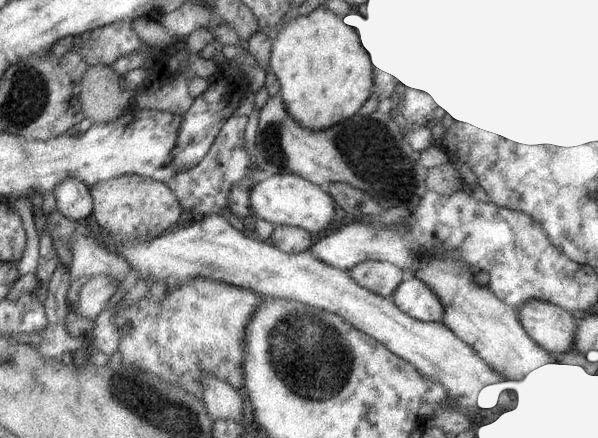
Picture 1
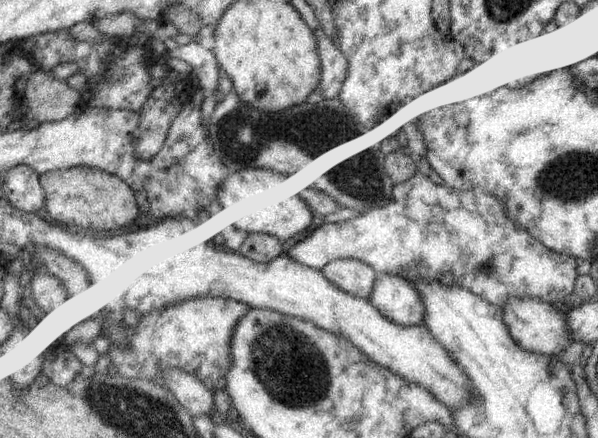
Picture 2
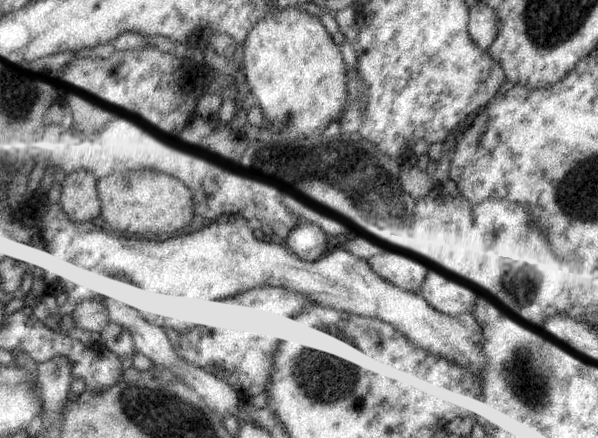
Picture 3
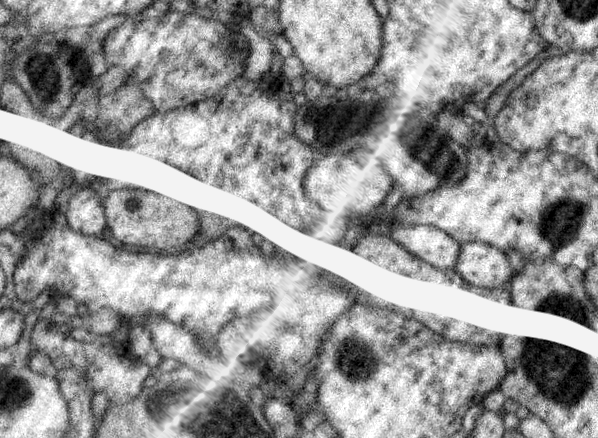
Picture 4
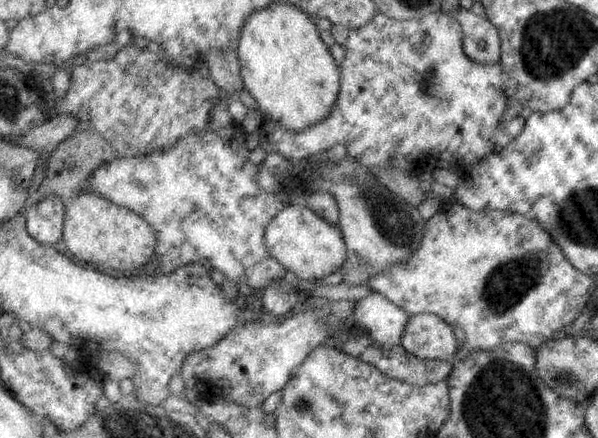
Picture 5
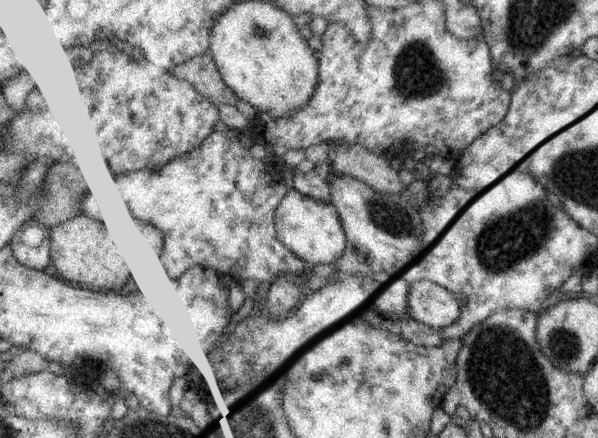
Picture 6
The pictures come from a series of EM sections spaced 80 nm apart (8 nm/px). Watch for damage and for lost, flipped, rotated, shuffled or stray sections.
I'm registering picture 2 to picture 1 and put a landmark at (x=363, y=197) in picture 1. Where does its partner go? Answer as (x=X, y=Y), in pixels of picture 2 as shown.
(x=333, y=196)

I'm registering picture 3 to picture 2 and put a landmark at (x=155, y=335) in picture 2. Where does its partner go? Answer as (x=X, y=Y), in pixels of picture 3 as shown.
(x=190, y=344)

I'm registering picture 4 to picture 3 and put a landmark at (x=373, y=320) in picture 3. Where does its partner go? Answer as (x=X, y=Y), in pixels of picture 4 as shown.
(x=394, y=317)

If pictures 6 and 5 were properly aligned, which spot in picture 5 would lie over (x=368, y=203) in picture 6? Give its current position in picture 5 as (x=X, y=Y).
(x=378, y=213)

